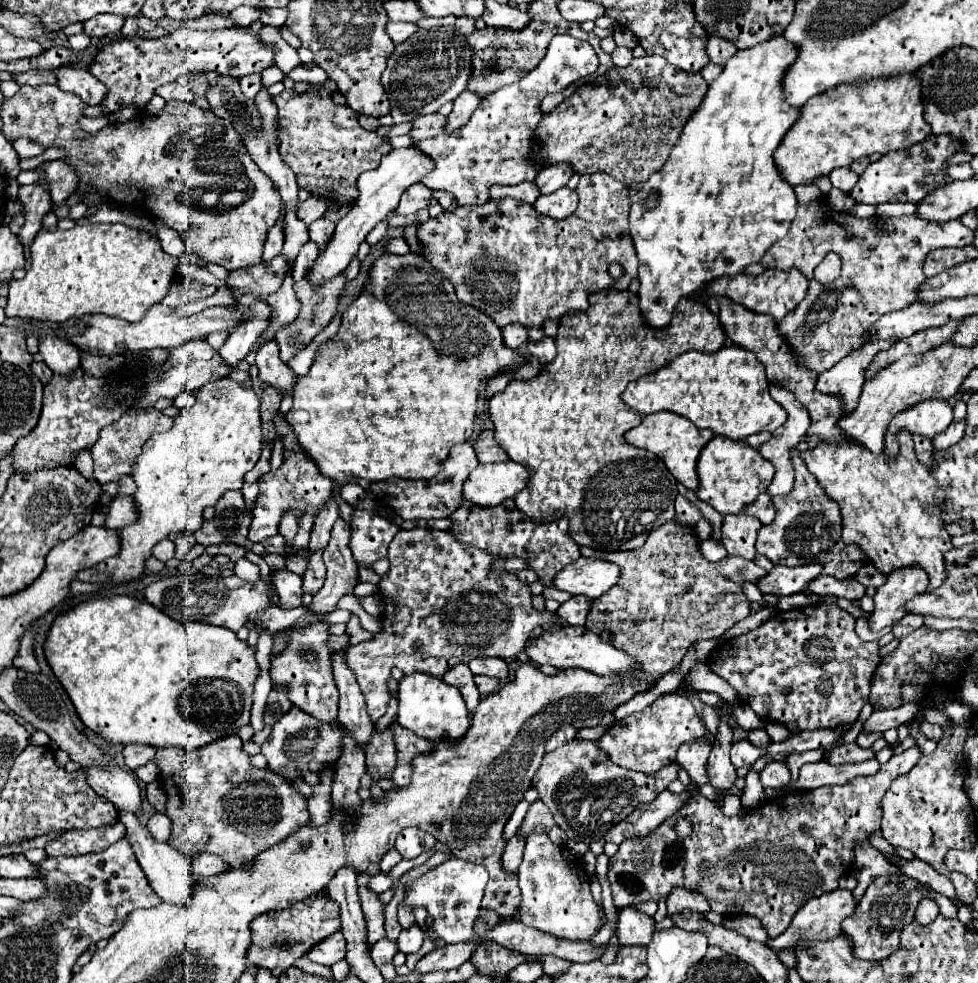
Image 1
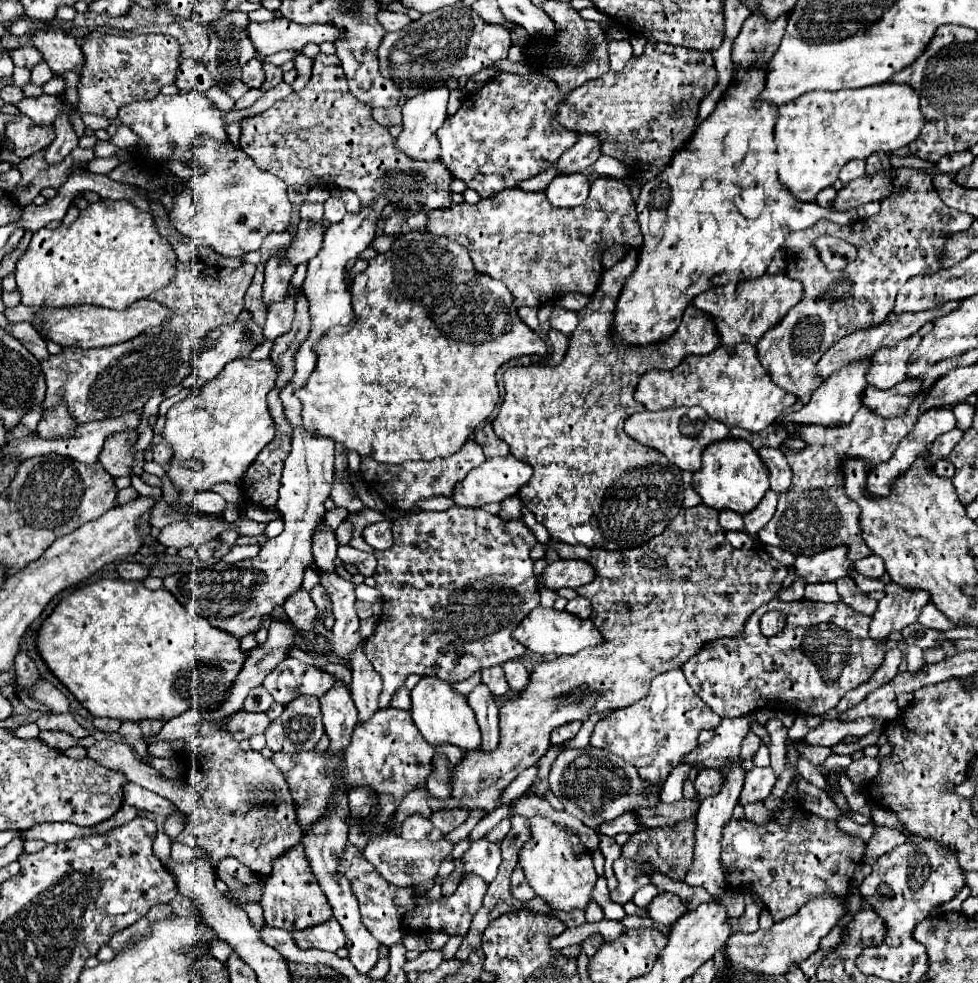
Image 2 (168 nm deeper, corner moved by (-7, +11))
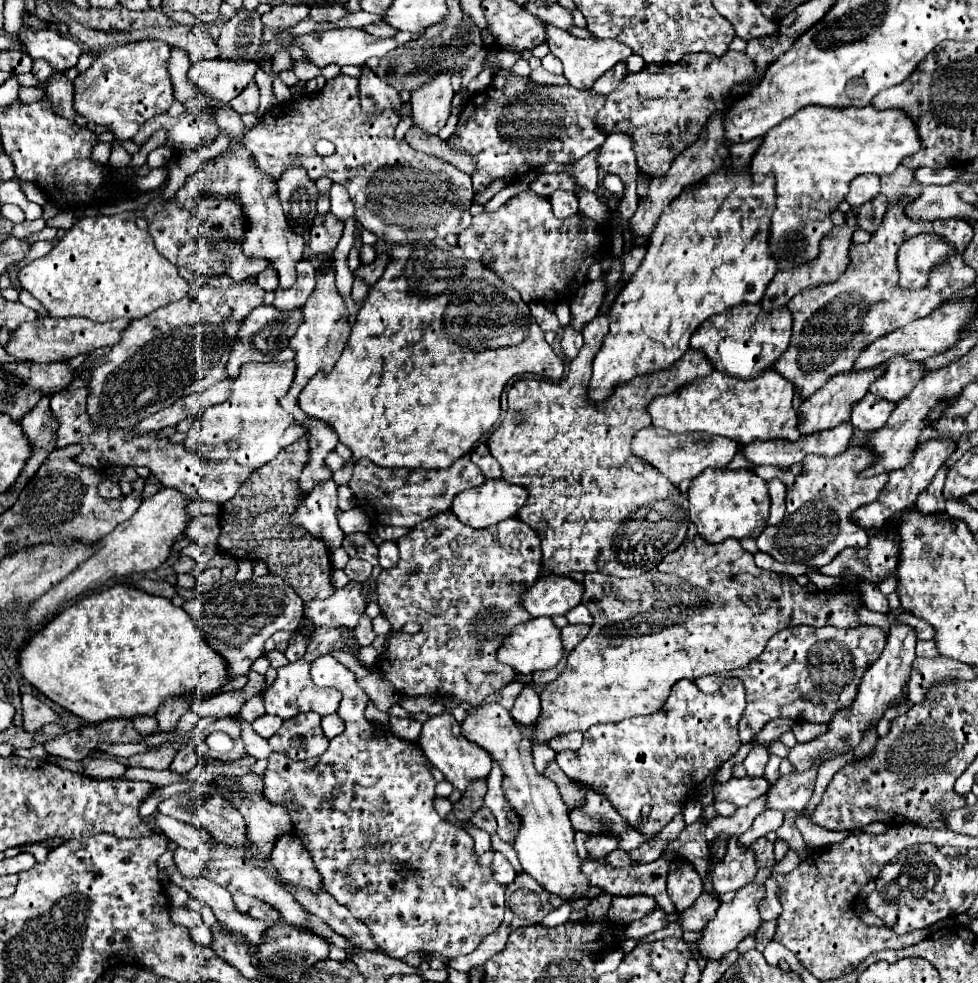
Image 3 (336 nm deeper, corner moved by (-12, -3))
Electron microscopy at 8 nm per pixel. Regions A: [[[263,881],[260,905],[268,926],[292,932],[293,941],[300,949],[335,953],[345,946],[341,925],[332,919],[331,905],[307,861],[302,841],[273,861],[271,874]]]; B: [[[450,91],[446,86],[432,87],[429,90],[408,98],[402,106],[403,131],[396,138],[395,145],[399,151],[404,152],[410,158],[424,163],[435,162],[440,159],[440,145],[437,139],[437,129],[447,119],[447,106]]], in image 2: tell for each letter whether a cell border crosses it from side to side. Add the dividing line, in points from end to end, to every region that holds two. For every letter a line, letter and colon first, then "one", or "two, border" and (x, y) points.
A: two, border (332, 919), (327, 919), (292, 932)
B: one

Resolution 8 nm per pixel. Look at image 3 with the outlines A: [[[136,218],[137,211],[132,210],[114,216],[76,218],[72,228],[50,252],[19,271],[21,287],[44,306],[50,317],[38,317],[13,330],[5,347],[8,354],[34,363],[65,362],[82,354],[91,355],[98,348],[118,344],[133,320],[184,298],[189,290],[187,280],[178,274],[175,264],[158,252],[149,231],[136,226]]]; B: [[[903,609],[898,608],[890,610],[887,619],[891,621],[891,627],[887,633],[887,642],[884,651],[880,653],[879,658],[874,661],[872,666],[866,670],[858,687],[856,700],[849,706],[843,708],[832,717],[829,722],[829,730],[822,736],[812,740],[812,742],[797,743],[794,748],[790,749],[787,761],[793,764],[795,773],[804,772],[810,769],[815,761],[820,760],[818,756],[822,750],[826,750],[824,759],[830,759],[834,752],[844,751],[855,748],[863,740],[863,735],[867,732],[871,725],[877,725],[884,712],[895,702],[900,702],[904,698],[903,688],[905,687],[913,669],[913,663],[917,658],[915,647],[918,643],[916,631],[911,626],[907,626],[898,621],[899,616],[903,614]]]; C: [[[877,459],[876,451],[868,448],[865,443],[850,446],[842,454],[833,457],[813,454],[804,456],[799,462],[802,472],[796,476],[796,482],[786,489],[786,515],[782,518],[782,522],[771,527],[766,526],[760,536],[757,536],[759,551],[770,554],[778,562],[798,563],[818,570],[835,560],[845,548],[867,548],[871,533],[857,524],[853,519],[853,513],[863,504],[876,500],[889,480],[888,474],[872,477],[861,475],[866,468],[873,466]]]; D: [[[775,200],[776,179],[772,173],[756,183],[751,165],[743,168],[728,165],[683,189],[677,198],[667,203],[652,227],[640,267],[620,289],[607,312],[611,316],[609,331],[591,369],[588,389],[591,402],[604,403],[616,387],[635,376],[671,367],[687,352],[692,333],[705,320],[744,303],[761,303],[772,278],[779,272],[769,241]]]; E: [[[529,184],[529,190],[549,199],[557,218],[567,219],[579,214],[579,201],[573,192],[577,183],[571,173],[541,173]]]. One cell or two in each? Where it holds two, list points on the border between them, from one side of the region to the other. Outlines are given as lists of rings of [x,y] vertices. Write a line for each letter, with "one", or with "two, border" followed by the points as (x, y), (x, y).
A: two, border (50, 317), (82, 316), (100, 322), (120, 317), (127, 317), (132, 320)
B: one
C: one
D: one
E: two, border (572, 191), (558, 189), (549, 198)

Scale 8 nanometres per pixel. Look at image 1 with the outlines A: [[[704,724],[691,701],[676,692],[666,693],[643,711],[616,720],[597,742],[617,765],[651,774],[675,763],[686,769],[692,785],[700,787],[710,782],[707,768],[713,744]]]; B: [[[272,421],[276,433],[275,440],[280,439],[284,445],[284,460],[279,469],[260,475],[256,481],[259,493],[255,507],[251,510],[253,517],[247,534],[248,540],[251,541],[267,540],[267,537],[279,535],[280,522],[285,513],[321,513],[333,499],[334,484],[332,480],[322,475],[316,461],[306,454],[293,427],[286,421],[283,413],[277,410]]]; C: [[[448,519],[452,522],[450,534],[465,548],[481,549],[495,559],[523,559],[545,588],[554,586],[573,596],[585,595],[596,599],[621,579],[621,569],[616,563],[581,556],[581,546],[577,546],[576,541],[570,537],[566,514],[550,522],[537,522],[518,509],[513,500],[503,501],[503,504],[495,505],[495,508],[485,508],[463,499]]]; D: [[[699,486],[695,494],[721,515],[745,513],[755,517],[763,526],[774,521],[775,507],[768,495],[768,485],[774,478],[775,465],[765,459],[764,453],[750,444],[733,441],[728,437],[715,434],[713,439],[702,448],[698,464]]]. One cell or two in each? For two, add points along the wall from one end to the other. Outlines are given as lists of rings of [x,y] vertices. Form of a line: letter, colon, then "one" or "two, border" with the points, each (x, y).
A: two, border (705, 735), (686, 740), (682, 743), (676, 751), (675, 762)
B: one
C: two, border (581, 556), (569, 563), (554, 578), (553, 585)
D: two, border (766, 492), (762, 492), (747, 503), (742, 508), (743, 511)

